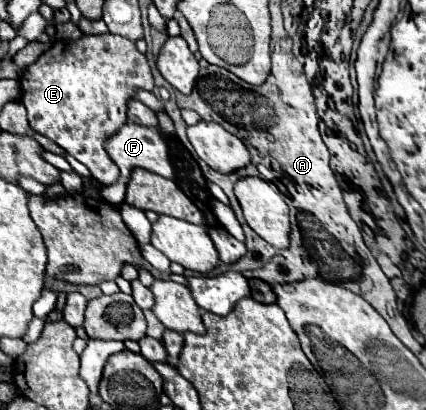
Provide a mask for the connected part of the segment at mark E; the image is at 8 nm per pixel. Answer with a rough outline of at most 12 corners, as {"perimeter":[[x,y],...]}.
{"perimeter":[[111,32],[57,40],[19,78],[35,132],[119,178],[105,142],[153,90]]}

